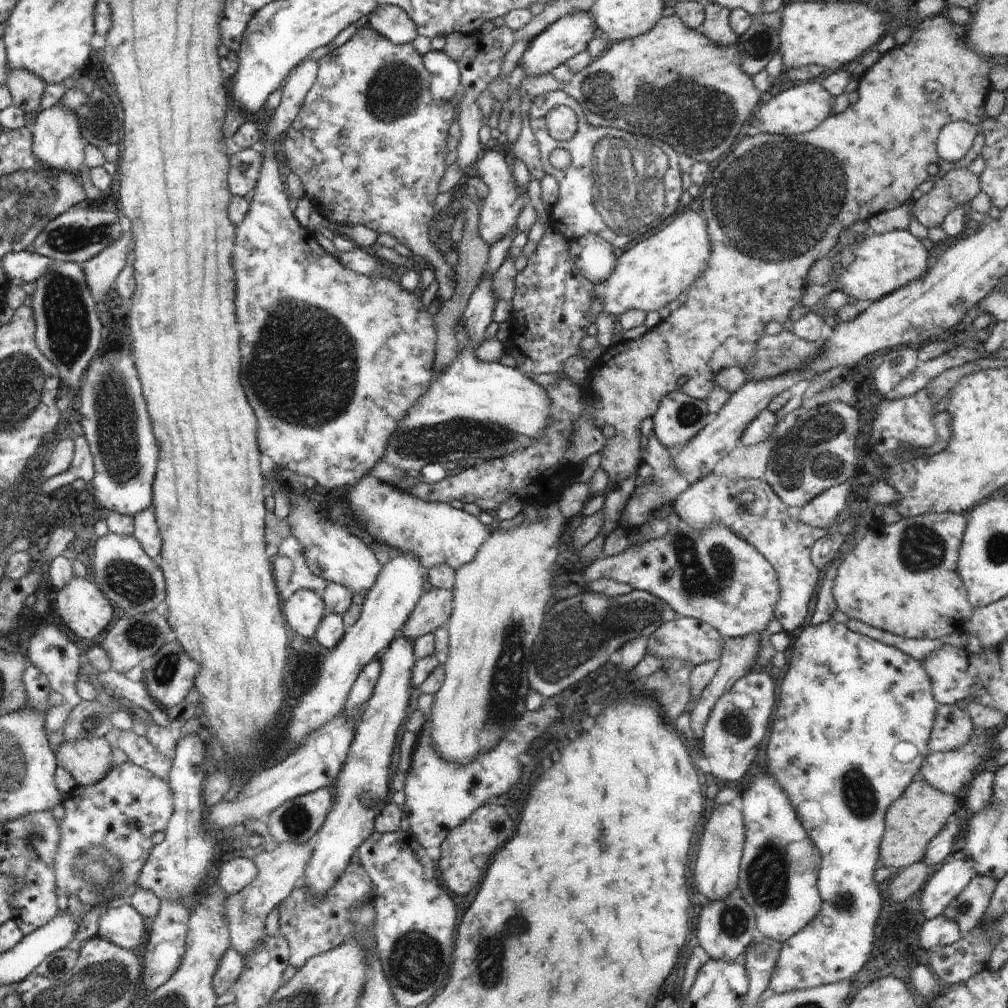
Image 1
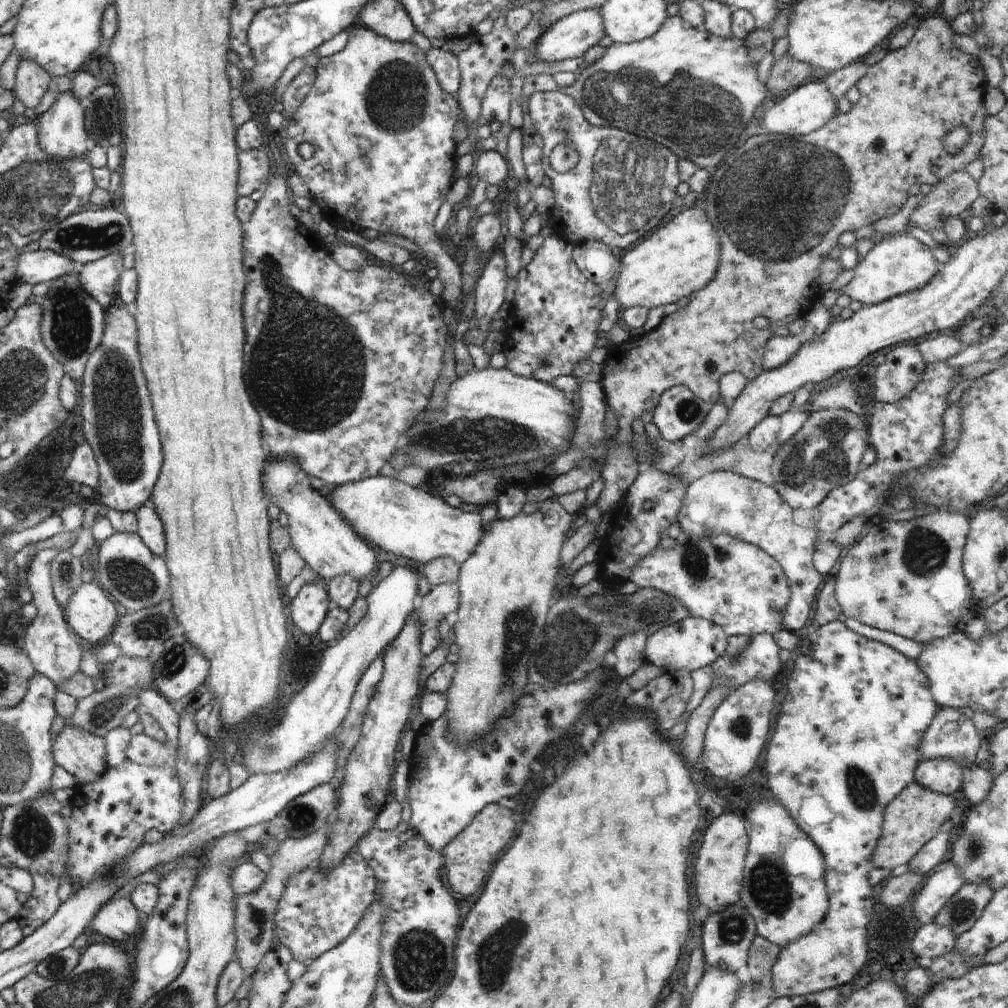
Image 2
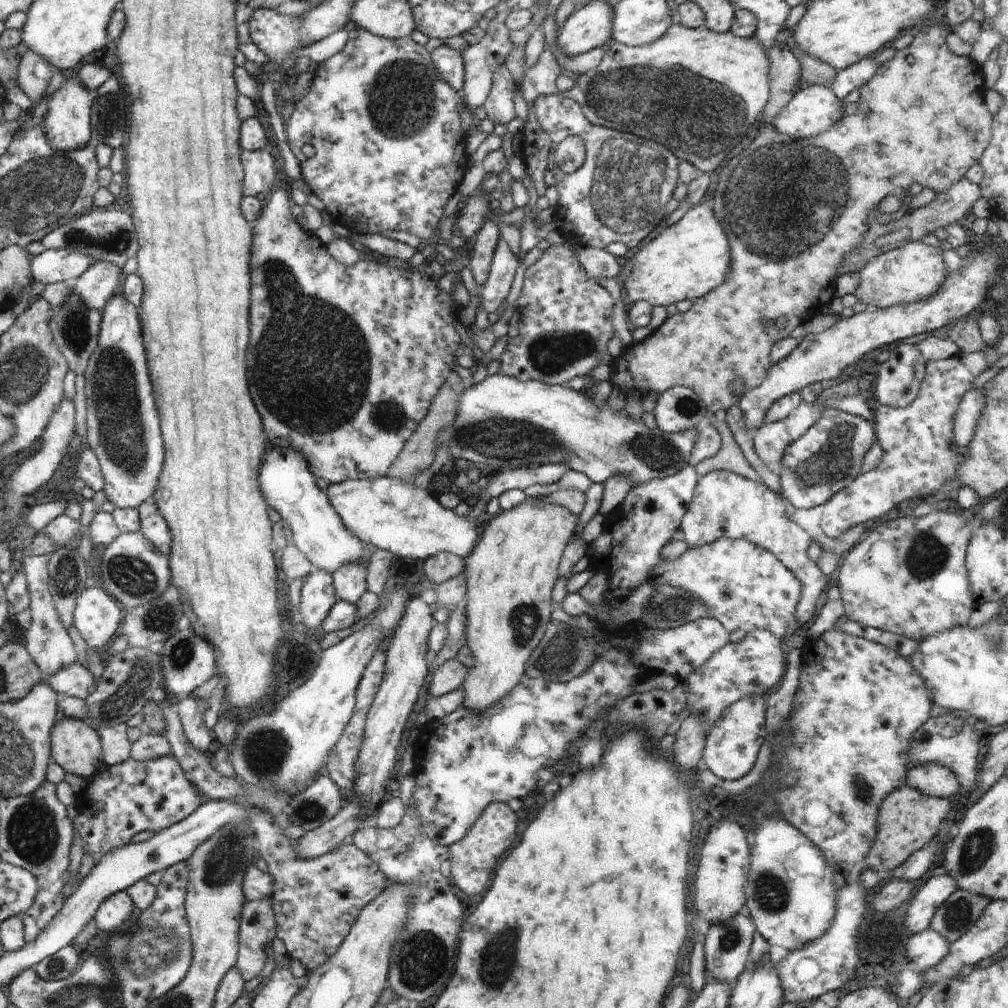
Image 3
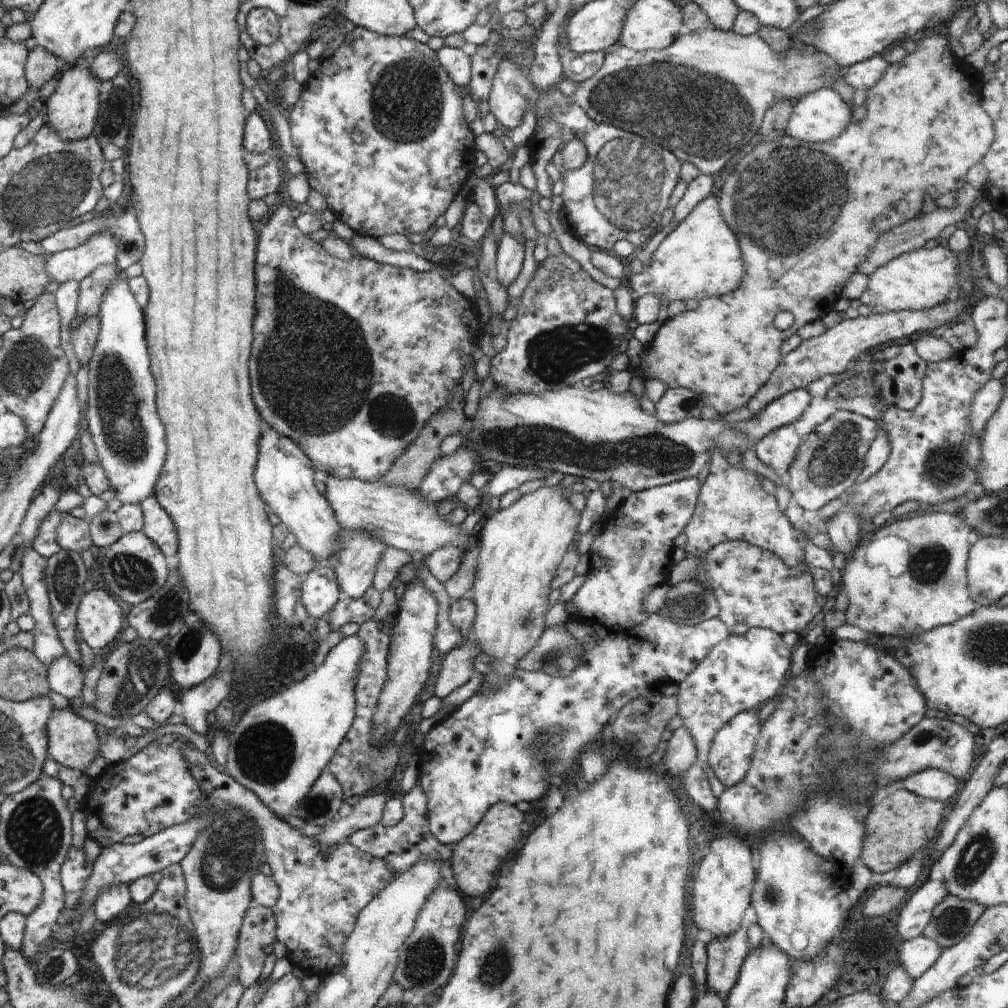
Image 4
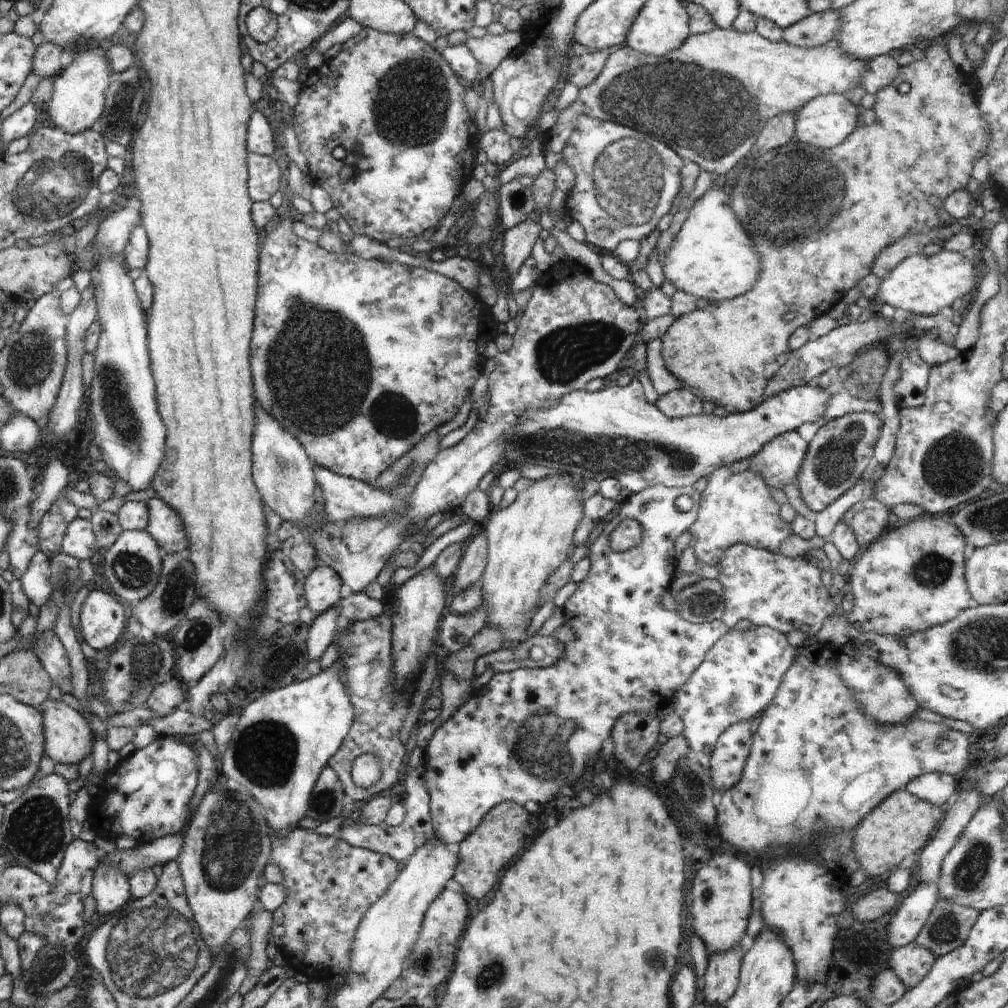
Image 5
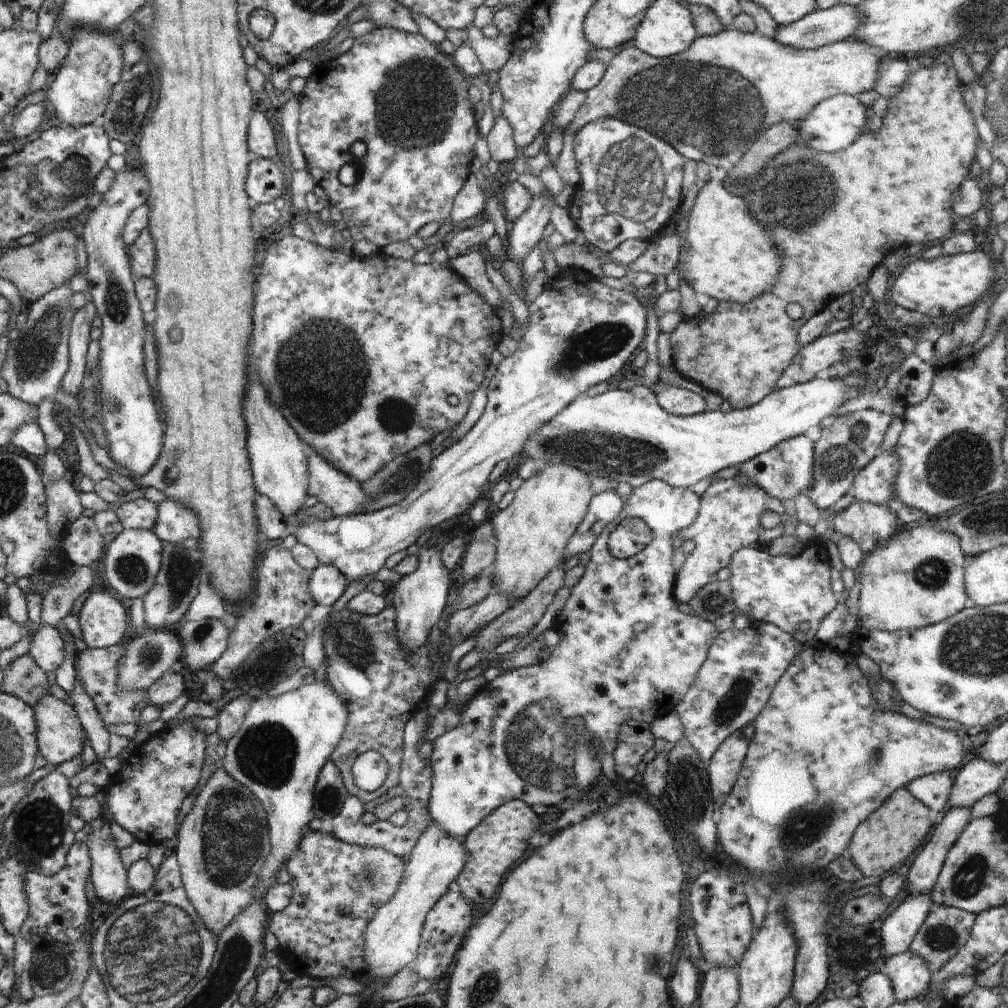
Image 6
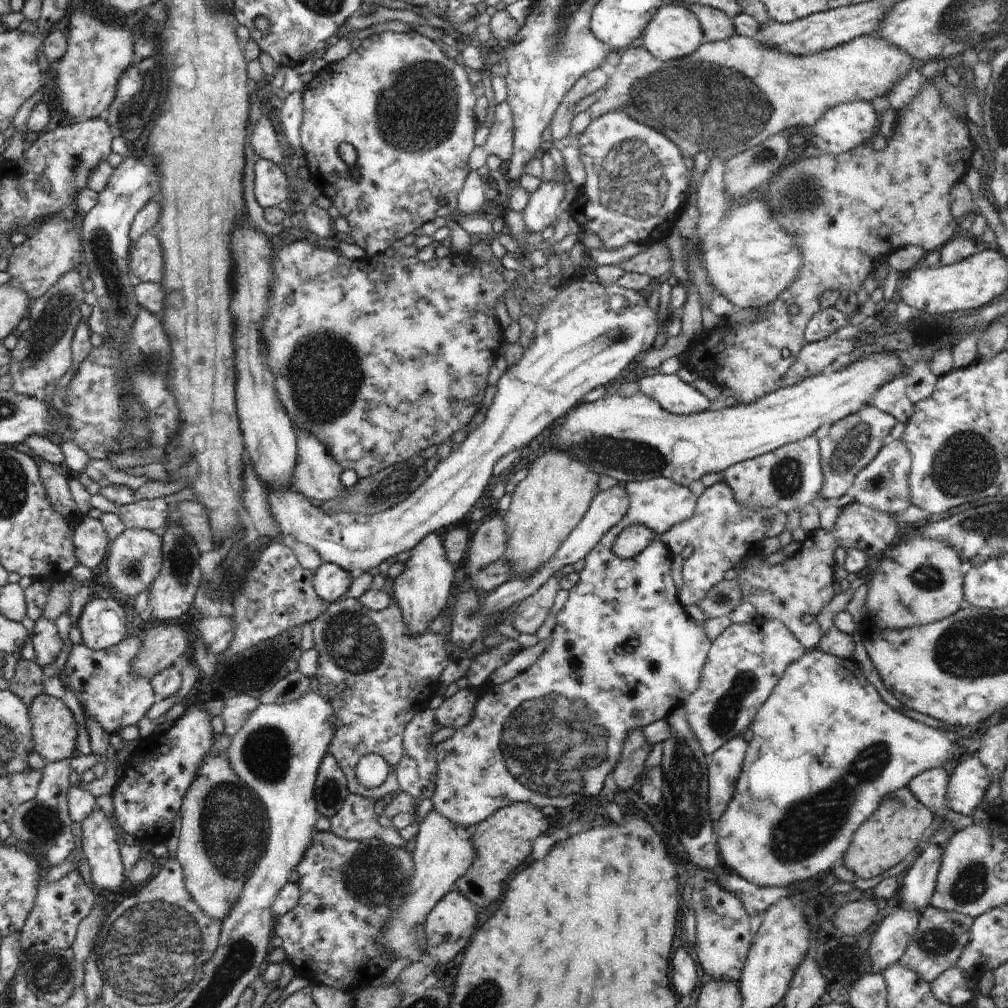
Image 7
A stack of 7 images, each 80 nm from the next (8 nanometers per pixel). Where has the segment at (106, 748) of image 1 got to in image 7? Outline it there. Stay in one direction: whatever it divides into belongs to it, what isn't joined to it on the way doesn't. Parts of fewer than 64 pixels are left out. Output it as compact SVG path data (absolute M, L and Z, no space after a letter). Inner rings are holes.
M43 692L28 708L33 750L48 762L72 758L78 727L66 703Z

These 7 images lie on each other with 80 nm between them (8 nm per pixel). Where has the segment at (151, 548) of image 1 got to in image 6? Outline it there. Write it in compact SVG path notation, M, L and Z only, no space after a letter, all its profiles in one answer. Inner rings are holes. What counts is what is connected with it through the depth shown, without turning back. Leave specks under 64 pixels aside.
M174 501L158 503L157 521L152 530L164 543L181 544L198 550L198 520L194 512Z

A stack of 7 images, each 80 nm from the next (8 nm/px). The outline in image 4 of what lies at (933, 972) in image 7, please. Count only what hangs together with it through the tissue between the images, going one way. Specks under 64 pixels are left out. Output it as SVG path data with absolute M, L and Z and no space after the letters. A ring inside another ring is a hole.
M946 895L933 908L931 922L922 936L937 942L942 950L949 949L968 936L985 908L974 901Z

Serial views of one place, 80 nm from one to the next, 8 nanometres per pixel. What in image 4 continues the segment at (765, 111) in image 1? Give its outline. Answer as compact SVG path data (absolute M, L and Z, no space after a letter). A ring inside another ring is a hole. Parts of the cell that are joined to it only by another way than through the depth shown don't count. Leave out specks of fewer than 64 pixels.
M831 88L818 89L812 94L804 95L792 105L792 114L788 119L786 132L792 138L808 143L827 143L843 133L844 129L852 122L852 107L844 102L836 90Z

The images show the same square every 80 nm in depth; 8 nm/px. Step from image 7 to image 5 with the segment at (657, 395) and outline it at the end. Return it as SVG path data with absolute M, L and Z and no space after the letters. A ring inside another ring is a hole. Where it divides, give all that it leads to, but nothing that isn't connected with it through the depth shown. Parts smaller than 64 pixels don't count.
M688 388L674 389L660 395L655 405L668 418L682 418L702 414L704 400Z

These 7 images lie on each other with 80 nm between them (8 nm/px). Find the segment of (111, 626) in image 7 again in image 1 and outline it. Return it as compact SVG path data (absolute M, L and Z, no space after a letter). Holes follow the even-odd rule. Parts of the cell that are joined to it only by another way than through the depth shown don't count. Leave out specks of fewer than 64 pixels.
M74 577L62 590L54 591L52 606L55 614L74 634L88 640L107 630L114 616L114 606L89 577Z

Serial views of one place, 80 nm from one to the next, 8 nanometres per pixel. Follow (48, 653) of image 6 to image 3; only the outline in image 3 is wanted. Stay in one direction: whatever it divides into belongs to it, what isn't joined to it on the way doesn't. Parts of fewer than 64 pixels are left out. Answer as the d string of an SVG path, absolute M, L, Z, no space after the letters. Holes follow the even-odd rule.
M74 661L47 676L46 682L54 692L57 692L58 696L64 695L82 700L88 698L96 683L92 673L86 667L80 665L78 661Z

